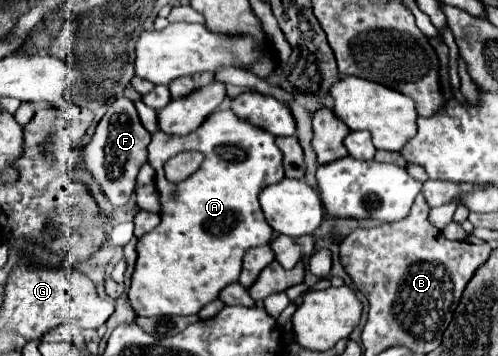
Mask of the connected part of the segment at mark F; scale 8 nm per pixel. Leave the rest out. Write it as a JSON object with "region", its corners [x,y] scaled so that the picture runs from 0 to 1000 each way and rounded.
{"region":[[[237,270],[229,292],[213,309],[209,331],[197,343],[185,399],[173,416],[165,416],[165,427],[161,416],[149,416],[149,466],[165,461],[173,478],[181,478],[185,494],[201,511],[221,567],[229,579],[245,579],[261,562],[273,522],[277,478],[297,449],[293,427],[297,399],[301,399],[301,371],[289,365],[265,281],[253,270]]]}

